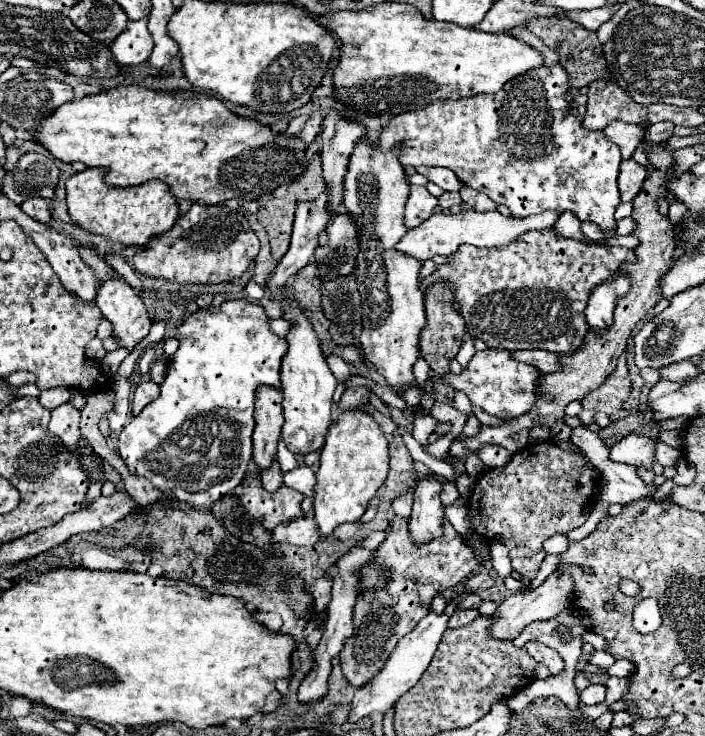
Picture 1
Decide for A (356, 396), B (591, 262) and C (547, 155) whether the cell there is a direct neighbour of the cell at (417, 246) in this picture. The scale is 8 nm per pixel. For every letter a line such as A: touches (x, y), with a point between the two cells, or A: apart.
A: apart
B: touches (500, 245)
C: touches (549, 210)

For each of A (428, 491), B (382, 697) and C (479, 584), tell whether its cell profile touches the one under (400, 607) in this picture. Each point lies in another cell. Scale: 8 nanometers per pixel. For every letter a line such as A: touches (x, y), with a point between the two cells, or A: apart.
A: touches (425, 542)
B: touches (394, 649)
C: touches (472, 575)

